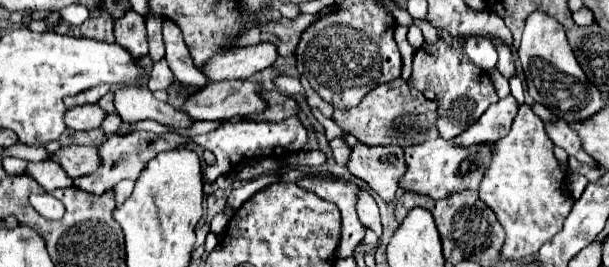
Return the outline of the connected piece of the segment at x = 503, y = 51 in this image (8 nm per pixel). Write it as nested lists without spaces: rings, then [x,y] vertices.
[[[490,38],[492,42],[494,42],[494,48],[496,48],[496,52],[498,52],[498,70],[506,76],[506,78],[510,78],[516,70],[514,70],[514,60],[512,60],[512,52],[510,52],[510,48],[502,42],[502,40],[494,40],[494,38]]]

